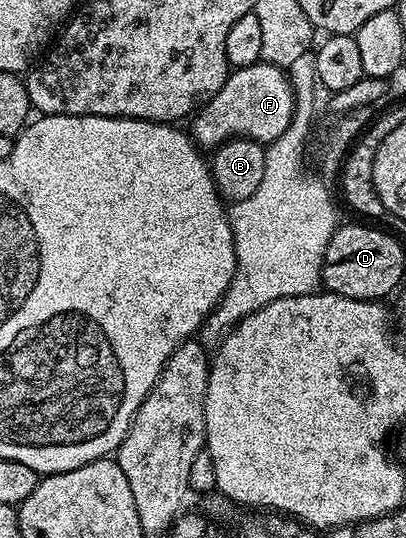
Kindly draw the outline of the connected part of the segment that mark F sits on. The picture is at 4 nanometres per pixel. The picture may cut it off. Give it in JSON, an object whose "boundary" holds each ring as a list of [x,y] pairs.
{"boundary":[[[259,61],[231,70],[221,89],[193,116],[192,138],[202,149],[219,147],[230,139],[255,139],[269,145],[284,133],[284,129],[288,129],[293,112],[294,90],[289,74],[281,67]]]}

